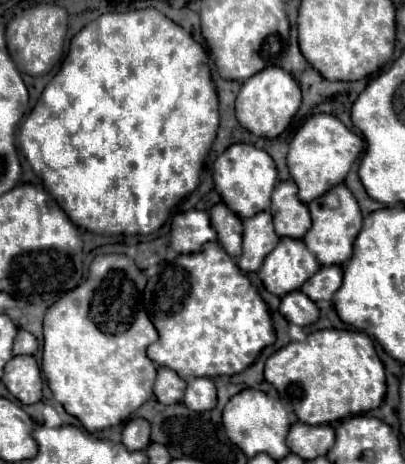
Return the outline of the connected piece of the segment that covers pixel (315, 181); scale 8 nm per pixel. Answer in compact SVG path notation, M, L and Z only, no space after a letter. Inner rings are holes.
M312 115L294 135L288 150L288 169L291 179L298 185L298 197L302 199L302 203L310 203L330 187L342 183L352 163L358 159L362 147L364 141L334 115Z

